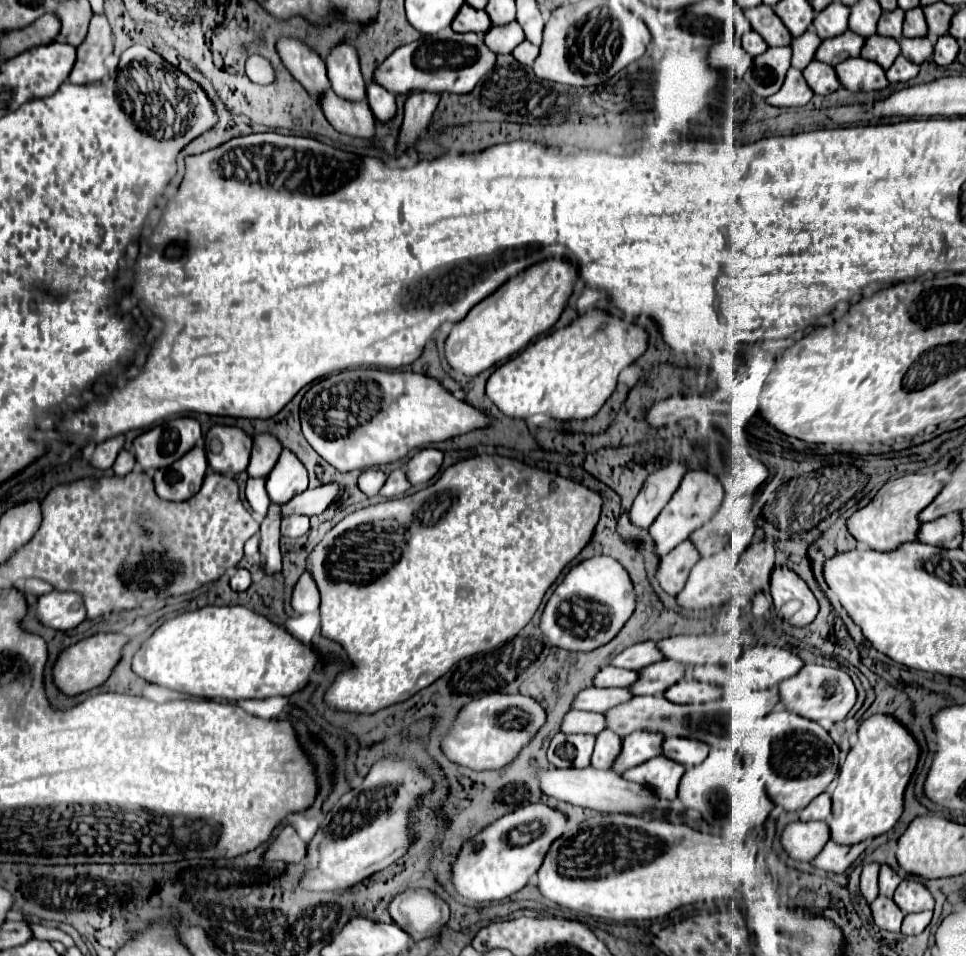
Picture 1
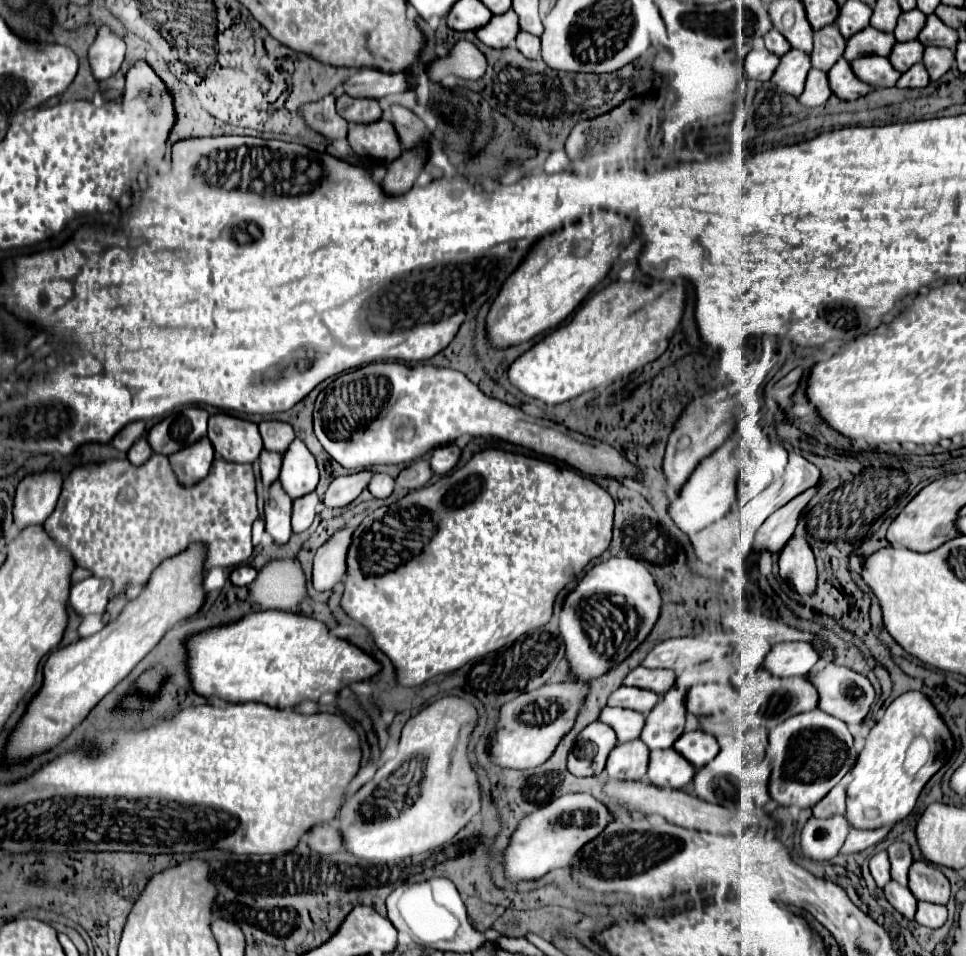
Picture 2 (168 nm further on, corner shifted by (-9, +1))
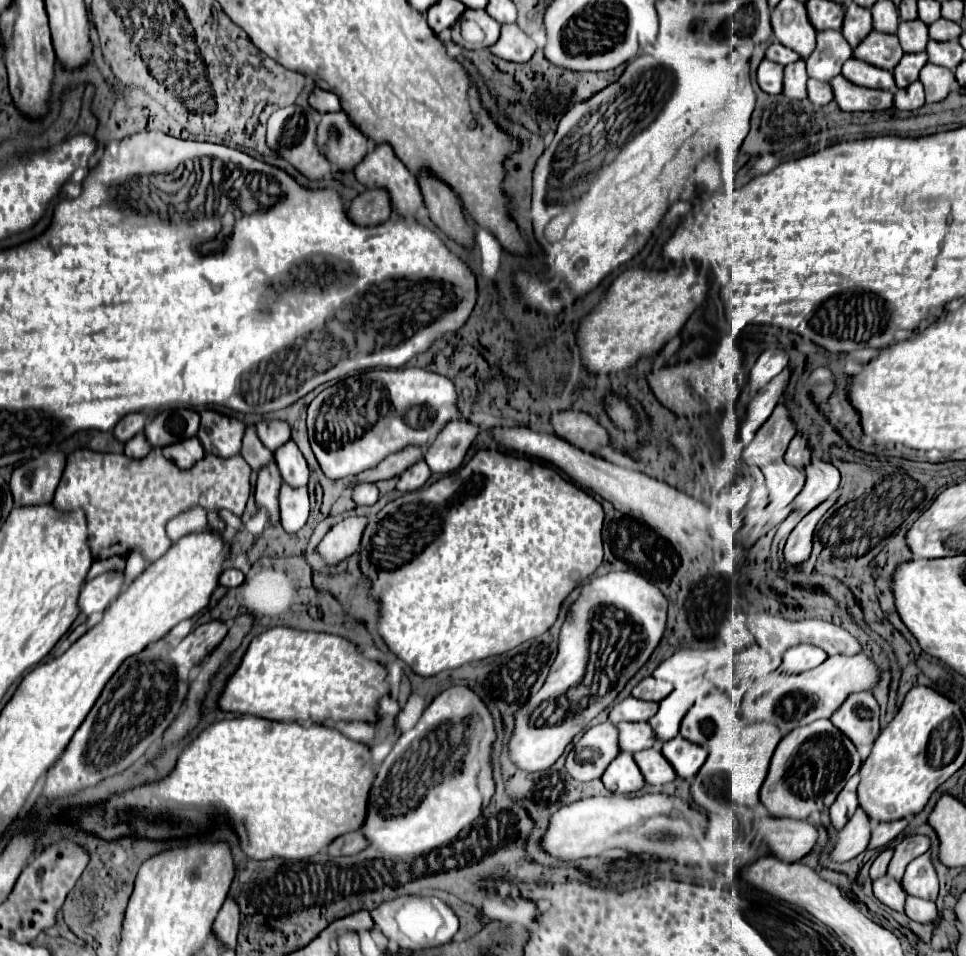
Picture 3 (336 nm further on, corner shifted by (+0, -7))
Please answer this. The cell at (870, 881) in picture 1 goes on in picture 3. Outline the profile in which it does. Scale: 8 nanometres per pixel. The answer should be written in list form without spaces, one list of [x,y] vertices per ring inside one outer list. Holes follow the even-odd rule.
[[[888,848],[888,850],[884,850],[884,852],[874,860],[874,864],[872,864],[872,868],[870,868],[870,878],[872,878],[872,880],[876,880],[878,876],[884,876],[884,874],[886,874],[892,854],[894,854],[894,848]]]

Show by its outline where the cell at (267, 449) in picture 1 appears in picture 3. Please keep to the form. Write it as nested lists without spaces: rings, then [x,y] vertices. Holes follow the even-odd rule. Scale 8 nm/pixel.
[[[260,420],[256,424],[258,438],[272,452],[290,440],[290,426],[284,420]]]

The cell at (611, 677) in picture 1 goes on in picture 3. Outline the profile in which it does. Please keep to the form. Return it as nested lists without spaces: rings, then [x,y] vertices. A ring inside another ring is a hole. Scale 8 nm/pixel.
[[[644,678],[634,690],[632,696],[640,700],[650,700],[650,702],[660,702],[672,692],[672,684],[666,680],[656,680],[656,678]]]

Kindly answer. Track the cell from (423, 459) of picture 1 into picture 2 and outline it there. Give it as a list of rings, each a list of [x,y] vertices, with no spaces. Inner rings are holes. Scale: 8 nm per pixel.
[[[449,444],[449,446],[441,446],[441,448],[435,448],[431,458],[429,458],[429,464],[431,464],[431,470],[439,476],[447,474],[459,460],[461,456],[461,448],[457,444]]]

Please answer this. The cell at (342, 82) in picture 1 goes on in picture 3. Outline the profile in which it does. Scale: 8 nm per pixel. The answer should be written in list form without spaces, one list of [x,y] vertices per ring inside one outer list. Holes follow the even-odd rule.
[[[344,112],[322,114],[316,130],[316,146],[340,172],[352,170],[368,154],[368,138],[350,124]]]

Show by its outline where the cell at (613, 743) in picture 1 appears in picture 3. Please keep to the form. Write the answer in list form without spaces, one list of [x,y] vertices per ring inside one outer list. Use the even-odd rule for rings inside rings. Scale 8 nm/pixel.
[[[620,752],[620,756],[616,756],[610,762],[610,766],[602,776],[602,782],[606,790],[614,794],[632,794],[646,784],[630,752]]]

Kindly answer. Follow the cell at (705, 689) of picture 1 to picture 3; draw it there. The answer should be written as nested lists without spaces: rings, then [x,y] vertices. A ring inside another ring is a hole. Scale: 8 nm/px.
[[[714,692],[696,700],[680,724],[680,734],[692,744],[708,748],[712,736],[720,730],[720,722],[728,716],[730,708],[732,700],[722,692]]]

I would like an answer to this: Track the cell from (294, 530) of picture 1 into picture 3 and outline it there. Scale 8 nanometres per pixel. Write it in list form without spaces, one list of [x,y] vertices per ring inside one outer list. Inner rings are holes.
[[[282,484],[280,486],[280,494],[278,494],[278,502],[280,502],[280,522],[282,528],[286,532],[298,532],[310,514],[310,502],[308,502],[308,488],[300,486],[294,488],[290,484]]]

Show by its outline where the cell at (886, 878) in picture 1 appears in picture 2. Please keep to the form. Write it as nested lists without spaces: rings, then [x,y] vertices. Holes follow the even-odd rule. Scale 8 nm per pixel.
[[[893,842],[889,848],[889,860],[891,860],[891,878],[895,882],[899,882],[901,886],[907,886],[907,874],[909,874],[909,866],[911,862],[911,852],[909,846],[905,842]]]

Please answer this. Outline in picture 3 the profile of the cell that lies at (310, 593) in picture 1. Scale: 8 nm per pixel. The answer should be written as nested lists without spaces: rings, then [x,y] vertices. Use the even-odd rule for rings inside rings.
[[[348,516],[324,536],[324,540],[318,546],[318,552],[324,558],[326,566],[332,566],[358,550],[366,524],[366,516]]]

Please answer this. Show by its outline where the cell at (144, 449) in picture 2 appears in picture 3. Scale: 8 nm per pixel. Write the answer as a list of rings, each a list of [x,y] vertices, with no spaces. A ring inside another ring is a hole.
[[[140,432],[140,434],[134,436],[134,438],[130,438],[128,444],[126,444],[126,456],[130,456],[130,458],[144,458],[150,450],[152,450],[152,446],[150,446],[150,442],[146,440],[144,432]]]

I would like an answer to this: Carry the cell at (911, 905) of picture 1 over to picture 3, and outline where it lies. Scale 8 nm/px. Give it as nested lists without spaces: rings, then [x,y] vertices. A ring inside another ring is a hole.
[[[922,854],[906,868],[902,884],[908,894],[936,900],[938,896],[938,874],[932,864],[932,854]]]

